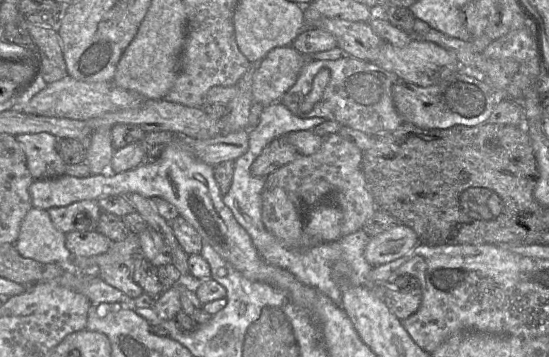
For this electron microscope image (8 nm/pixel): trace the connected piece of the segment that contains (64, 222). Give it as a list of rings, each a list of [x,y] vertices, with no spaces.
[[[97,200],[77,201],[47,211],[55,227],[65,234],[74,230],[95,230],[101,213]]]

